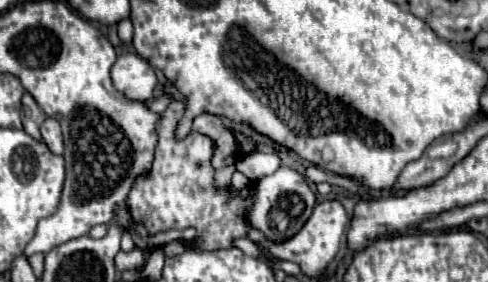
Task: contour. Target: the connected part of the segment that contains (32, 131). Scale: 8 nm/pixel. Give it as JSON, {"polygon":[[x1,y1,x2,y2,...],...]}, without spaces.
{"polygon":[[26,91,24,97,22,97,22,123,24,123,24,131,28,135,32,135,34,139,40,139,40,125,42,125,44,119,46,119,46,113,42,113,42,109,34,101,34,97]]}

